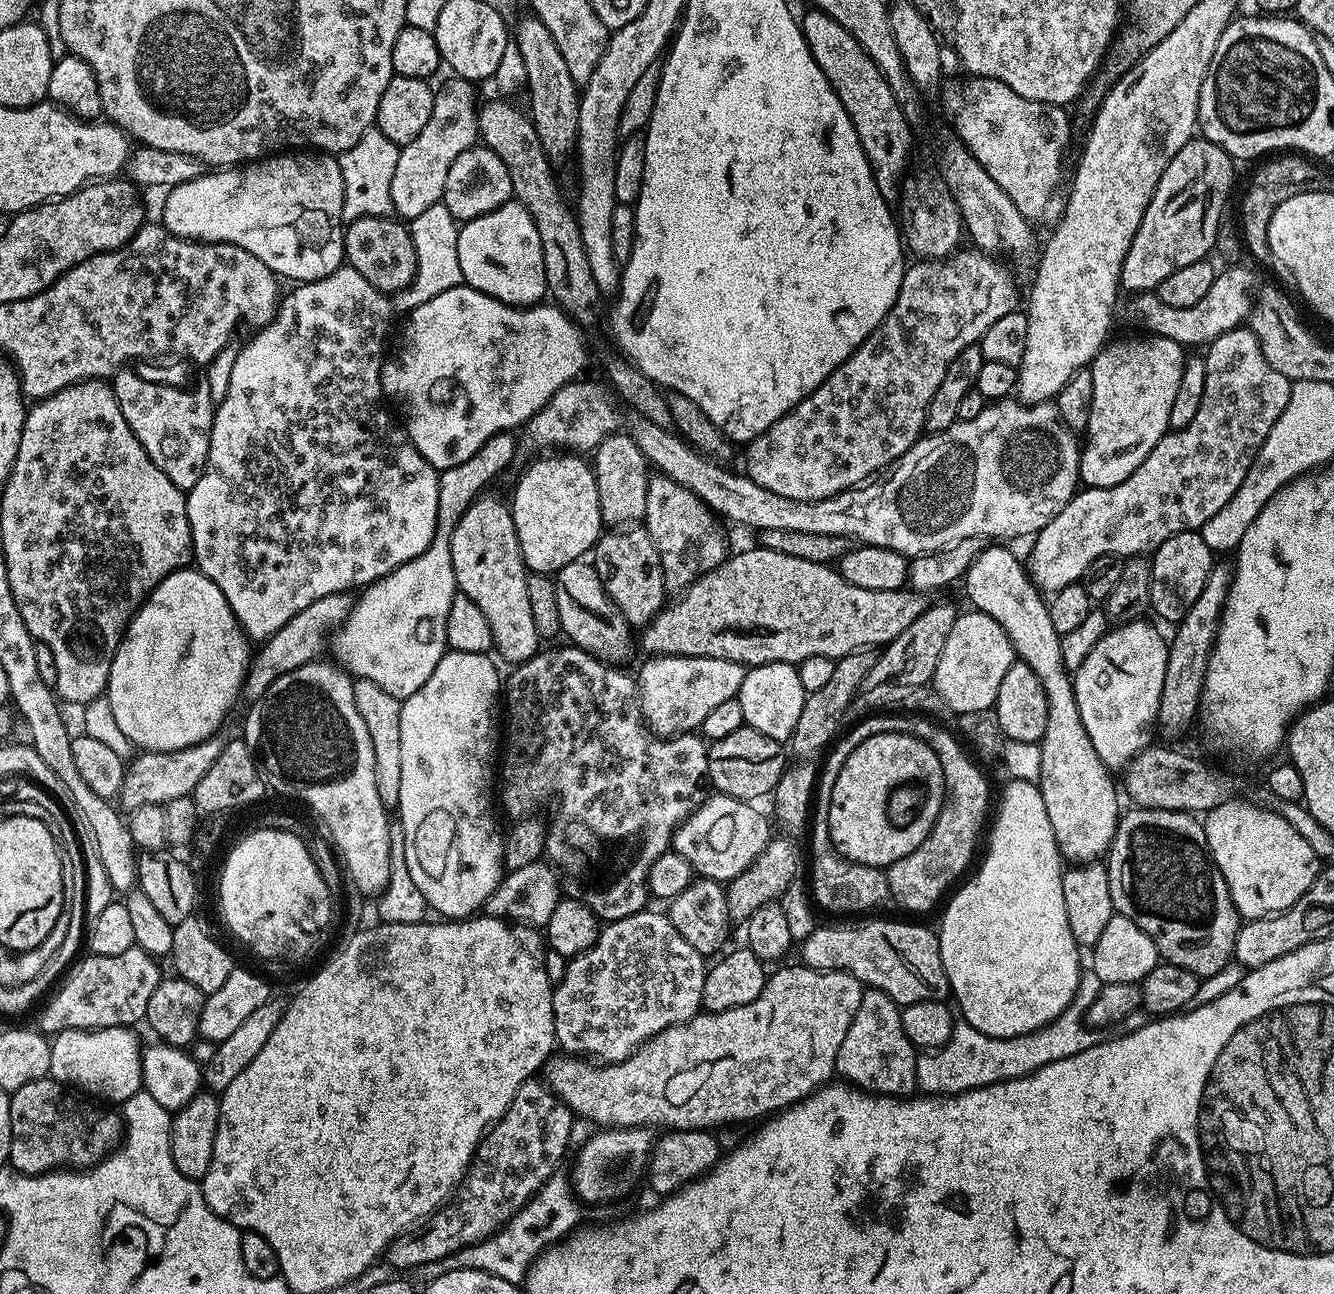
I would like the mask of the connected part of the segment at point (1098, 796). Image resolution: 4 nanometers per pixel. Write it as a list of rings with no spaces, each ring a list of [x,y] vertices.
[[[992,544],[989,548],[981,547],[976,556],[973,557],[971,564],[966,571],[966,581],[968,580],[968,596],[973,600],[977,609],[983,610],[996,619],[996,621],[1006,630],[1008,637],[1012,640],[1012,646],[1016,650],[1017,657],[1025,660],[1031,669],[1038,674],[1038,678],[1043,683],[1048,698],[1048,717],[1046,718],[1046,731],[1044,731],[1044,739],[1039,743],[1041,750],[1041,772],[1038,779],[1038,787],[1042,794],[1042,802],[1046,802],[1046,814],[1050,818],[1050,826],[1056,835],[1056,844],[1060,848],[1060,855],[1068,862],[1092,862],[1097,858],[1103,857],[1108,849],[1112,846],[1112,839],[1116,833],[1116,825],[1120,823],[1122,815],[1122,807],[1116,801],[1116,788],[1118,792],[1118,784],[1112,781],[1113,773],[1104,765],[1102,758],[1098,758],[1098,750],[1094,750],[1094,742],[1090,742],[1090,738],[1086,734],[1086,730],[1082,726],[1082,714],[1078,710],[1078,702],[1076,701],[1076,685],[1073,677],[1070,675],[1069,669],[1064,666],[1062,658],[1062,646],[1060,641],[1062,634],[1058,630],[1054,630],[1054,622],[1050,622],[1050,610],[1048,609],[1049,601],[1045,599],[1039,588],[1033,584],[1032,579],[1028,577],[1027,567],[1011,552],[1008,548],[1003,548],[1000,544]]]

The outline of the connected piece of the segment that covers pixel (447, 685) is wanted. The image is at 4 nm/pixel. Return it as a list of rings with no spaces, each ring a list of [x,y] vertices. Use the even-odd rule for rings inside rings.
[[[455,650],[445,651],[444,657],[440,659],[438,662],[438,666],[434,668],[434,674],[430,674],[430,678],[426,678],[426,682],[423,684],[420,689],[415,692],[412,696],[407,697],[403,701],[403,704],[400,707],[400,729],[402,730],[402,750],[400,751],[400,765],[402,766],[402,782],[400,783],[400,802],[398,805],[398,813],[400,812],[400,824],[405,828],[406,831],[412,835],[412,852],[416,855],[416,865],[412,868],[412,879],[415,881],[417,885],[419,885],[422,890],[422,894],[426,898],[426,902],[428,903],[429,909],[434,913],[441,912],[441,917],[444,918],[468,918],[473,914],[479,913],[481,909],[485,907],[488,903],[488,899],[494,894],[494,890],[496,887],[500,885],[500,881],[502,877],[505,875],[506,869],[504,867],[504,836],[502,835],[502,831],[500,832],[500,824],[496,821],[496,816],[492,813],[492,800],[494,804],[494,792],[492,796],[492,772],[497,771],[498,768],[498,744],[496,748],[496,695],[501,695],[502,692],[502,672],[500,676],[500,672],[496,669],[497,661],[493,659],[491,660],[491,655],[485,654],[483,652],[457,652]]]

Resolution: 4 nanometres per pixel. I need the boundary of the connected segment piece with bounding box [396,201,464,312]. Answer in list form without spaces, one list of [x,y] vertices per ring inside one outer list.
[[[438,201],[409,221],[409,232],[415,246],[416,272],[414,280],[401,291],[402,299],[397,299],[397,307],[406,312],[428,302],[448,289],[457,288],[463,283],[457,256],[457,236],[459,225],[451,209],[443,201]]]

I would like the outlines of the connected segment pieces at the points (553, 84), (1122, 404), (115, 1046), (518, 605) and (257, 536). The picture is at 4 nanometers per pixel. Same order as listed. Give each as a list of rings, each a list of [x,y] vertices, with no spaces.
[[[535,14],[524,16],[514,24],[514,42],[522,54],[522,62],[526,66],[526,92],[532,98],[530,115],[534,130],[538,130],[538,138],[542,142],[542,150],[549,158],[564,156],[570,152],[576,137],[576,112],[580,109],[578,86],[572,80],[562,51],[554,42],[554,34],[541,22]]]
[[[1144,334],[1144,337],[1142,338],[1124,338],[1113,342],[1114,341],[1107,343],[1104,348],[1092,358],[1088,370],[1092,378],[1092,400],[1089,404],[1088,419],[1084,424],[1084,427],[1086,427],[1086,440],[1084,436],[1080,456],[1080,480],[1087,487],[1112,488],[1114,485],[1117,485],[1120,480],[1124,480],[1142,464],[1142,462],[1149,456],[1150,450],[1152,450],[1165,433],[1169,431],[1170,410],[1173,409],[1175,395],[1178,394],[1178,387],[1182,378],[1182,370],[1184,369],[1184,362],[1186,359],[1186,352],[1183,345],[1174,341],[1174,339],[1164,336]]]
[[[125,1026],[123,1028],[83,1028],[55,1033],[51,1041],[51,1075],[61,1082],[67,1081],[81,1093],[92,1098],[99,1098],[104,1102],[129,1100],[142,1088],[142,1044],[136,1041],[136,1036],[132,1032],[135,1031]]]
[[[486,496],[467,505],[451,529],[452,564],[456,567],[459,591],[470,597],[482,609],[492,626],[492,643],[495,651],[500,651],[499,659],[504,659],[508,666],[519,666],[527,664],[529,658],[536,655],[542,643],[542,637],[536,632],[534,614],[531,612],[528,593],[530,573],[524,566],[524,555],[520,549],[513,509],[507,503],[504,505],[502,501]]]
[[[342,266],[326,278],[309,280],[296,286],[300,288],[294,289],[289,296],[287,293],[275,320],[259,329],[255,333],[256,337],[241,352],[235,353],[236,361],[230,374],[228,393],[214,408],[208,469],[202,479],[186,492],[195,567],[205,572],[216,583],[218,590],[222,590],[226,602],[230,602],[232,613],[240,622],[240,627],[253,641],[263,642],[272,637],[284,624],[306,610],[306,606],[330,594],[348,592],[355,584],[367,585],[373,580],[379,580],[382,574],[416,560],[418,554],[422,554],[432,545],[442,520],[440,472],[412,443],[407,431],[392,421],[392,416],[380,397],[382,337],[373,324],[378,310],[375,300],[378,288],[374,284],[368,288],[371,282],[363,274],[356,276],[358,271],[351,266]]]

